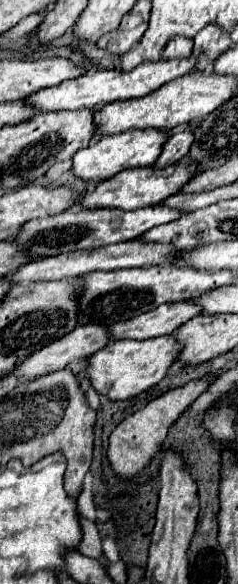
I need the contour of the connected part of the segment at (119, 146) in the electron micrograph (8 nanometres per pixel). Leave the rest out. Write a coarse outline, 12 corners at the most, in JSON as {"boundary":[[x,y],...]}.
{"boundary":[[157,129],[101,135],[73,155],[81,179],[153,165],[169,139]]}

